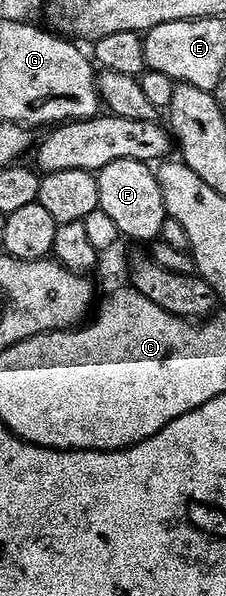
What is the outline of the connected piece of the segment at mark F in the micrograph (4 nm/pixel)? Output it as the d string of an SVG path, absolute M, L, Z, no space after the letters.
M114 160L98 171L96 183L100 201L98 209L106 212L106 216L110 216L114 224L118 224L121 236L145 244L159 239L162 220L166 215L162 192L158 188L158 180L149 163L138 160Z

